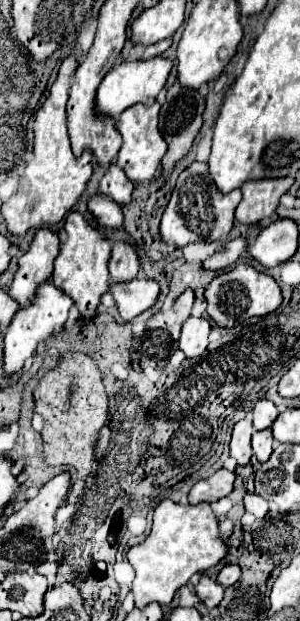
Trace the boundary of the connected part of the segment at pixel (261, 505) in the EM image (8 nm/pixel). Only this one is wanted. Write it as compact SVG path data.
M247 494L245 496L245 510L251 512L257 520L263 520L267 514L267 502L259 494Z

